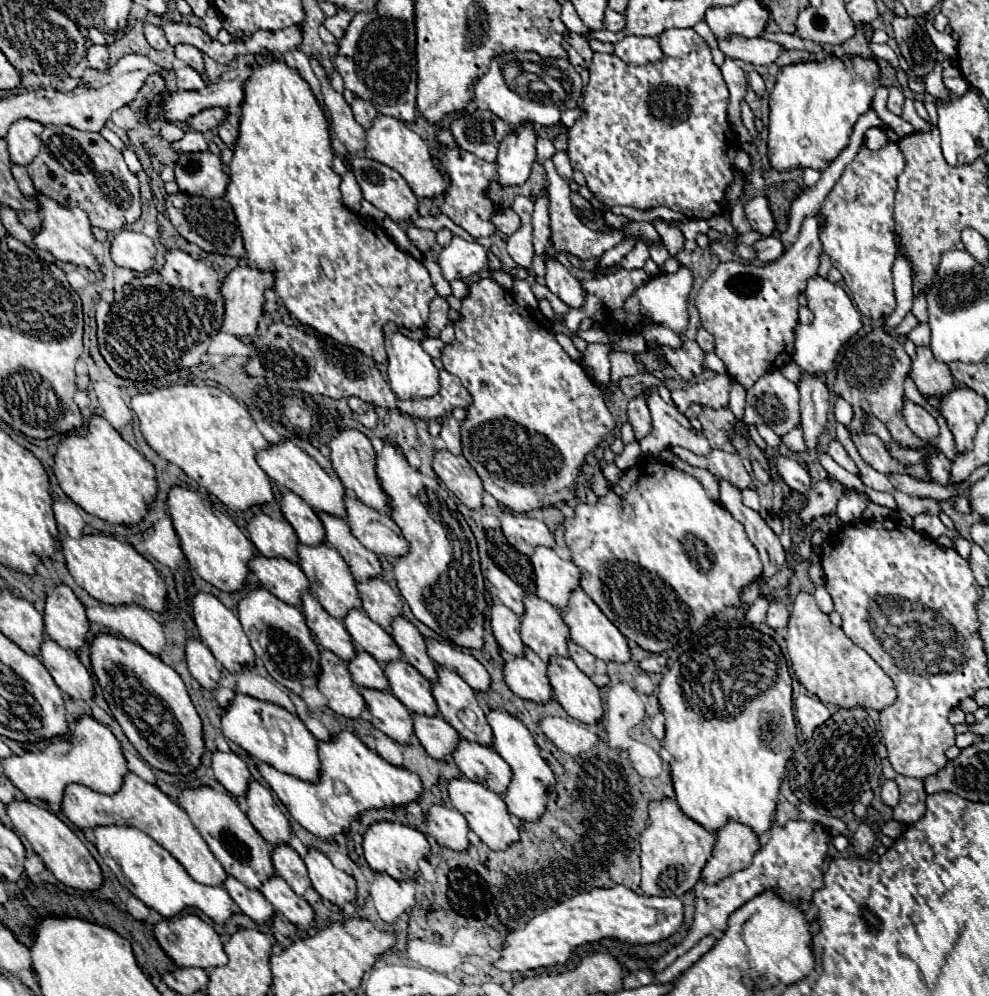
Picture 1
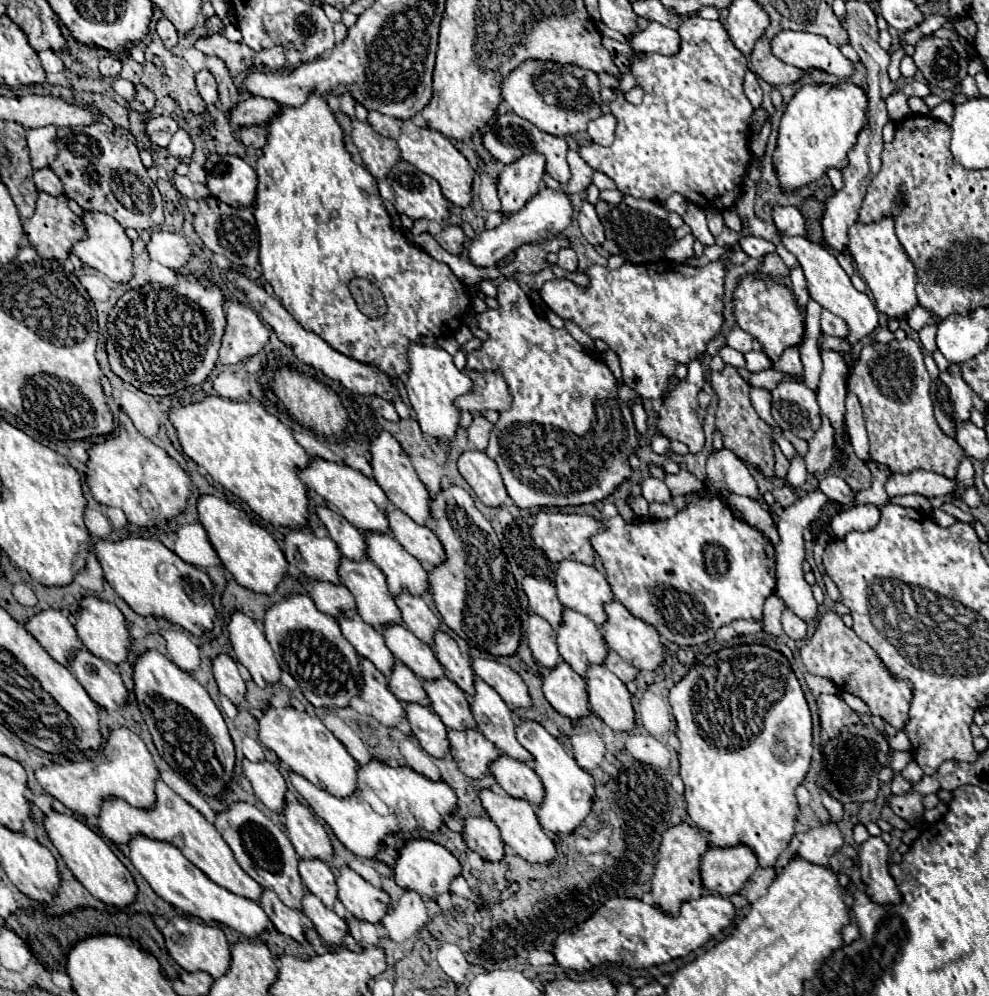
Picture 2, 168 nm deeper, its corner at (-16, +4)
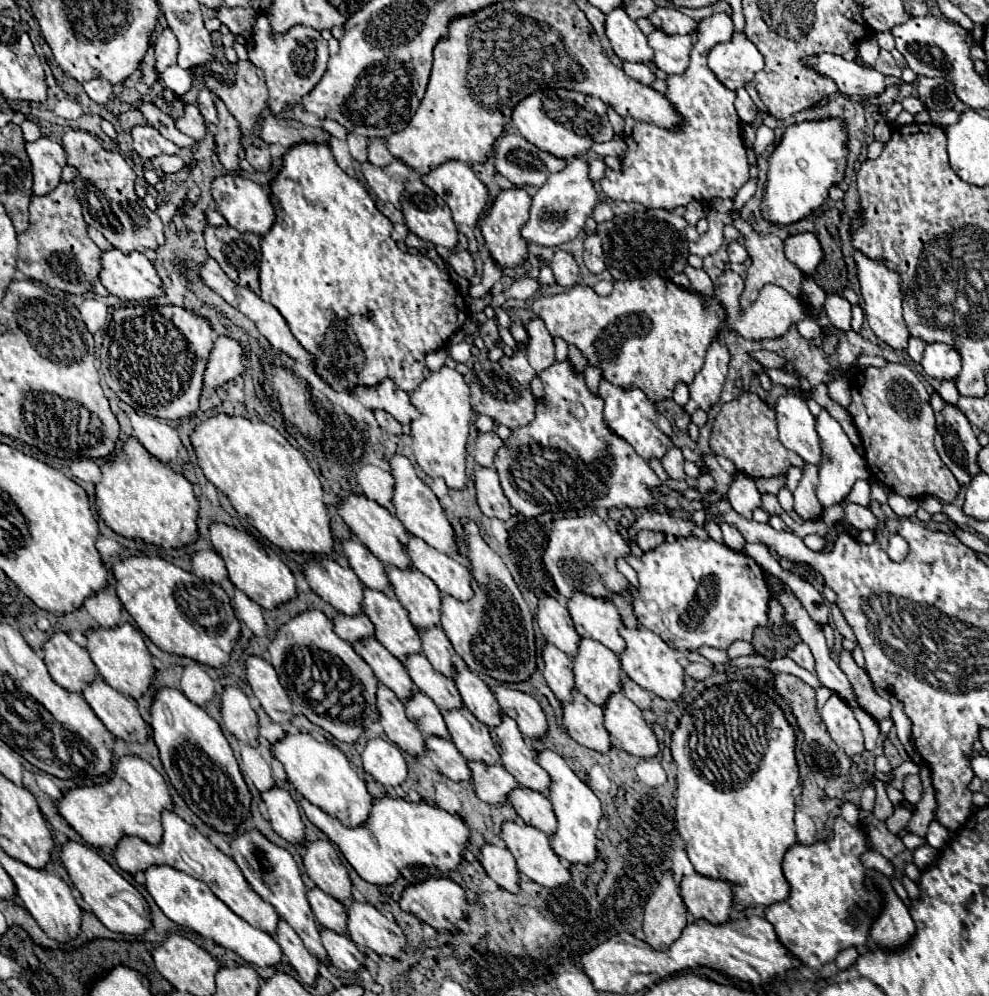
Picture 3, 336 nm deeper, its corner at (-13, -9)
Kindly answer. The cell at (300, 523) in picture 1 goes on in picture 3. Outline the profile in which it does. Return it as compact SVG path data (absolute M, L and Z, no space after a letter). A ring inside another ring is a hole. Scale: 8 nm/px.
M349 539L349 541L343 541L343 549L349 559L351 569L367 587L391 593L393 587L389 587L389 579L385 575L385 565L363 543Z

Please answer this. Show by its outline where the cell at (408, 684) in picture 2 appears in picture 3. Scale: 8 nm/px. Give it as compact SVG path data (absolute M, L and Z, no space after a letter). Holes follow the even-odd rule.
M415 691L413 697L409 701L405 701L405 711L407 711L407 717L417 725L417 729L425 737L435 735L435 737L449 739L449 731L445 727L439 707L425 693Z

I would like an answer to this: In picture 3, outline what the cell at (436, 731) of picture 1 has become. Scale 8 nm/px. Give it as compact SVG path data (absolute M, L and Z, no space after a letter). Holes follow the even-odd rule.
M469 763L473 773L473 787L481 801L501 807L507 801L509 791L517 789L515 777L503 765L485 765L485 763Z

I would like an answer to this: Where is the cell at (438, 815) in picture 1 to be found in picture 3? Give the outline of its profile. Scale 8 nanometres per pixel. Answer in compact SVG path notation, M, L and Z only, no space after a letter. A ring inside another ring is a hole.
M483 845L481 865L487 875L501 887L511 893L519 893L519 869L515 857L509 849L497 845Z

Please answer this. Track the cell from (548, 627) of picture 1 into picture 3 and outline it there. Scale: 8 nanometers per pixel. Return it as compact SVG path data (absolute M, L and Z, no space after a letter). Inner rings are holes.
M581 639L573 671L577 691L599 707L605 707L609 695L621 691L623 671L619 657L593 639Z

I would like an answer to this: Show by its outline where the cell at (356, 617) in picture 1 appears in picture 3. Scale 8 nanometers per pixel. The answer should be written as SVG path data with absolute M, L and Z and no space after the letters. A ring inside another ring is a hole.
M409 655L405 667L413 683L425 695L429 695L439 709L453 711L463 707L463 699L455 687L455 681L443 677L439 671L433 671L433 665L425 659L425 655Z

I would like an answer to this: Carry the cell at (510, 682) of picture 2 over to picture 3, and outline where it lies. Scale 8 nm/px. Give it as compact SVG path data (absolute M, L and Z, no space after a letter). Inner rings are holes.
M499 685L493 689L501 709L505 715L513 717L521 729L521 733L529 739L541 741L547 731L547 719L541 711L541 705L531 697L507 685Z

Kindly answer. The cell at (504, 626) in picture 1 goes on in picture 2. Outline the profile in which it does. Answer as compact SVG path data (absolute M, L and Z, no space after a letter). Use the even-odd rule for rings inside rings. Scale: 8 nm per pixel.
M538 614L528 616L526 638L528 638L528 646L532 650L532 656L544 668L554 668L562 662L562 658L558 654L558 648L556 648L554 628L544 618L540 618Z

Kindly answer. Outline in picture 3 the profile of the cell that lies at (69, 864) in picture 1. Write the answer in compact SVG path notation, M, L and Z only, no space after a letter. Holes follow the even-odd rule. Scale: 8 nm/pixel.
M69 841L61 847L61 861L85 903L107 929L121 935L143 935L147 929L151 929L151 911L145 897L129 881L125 881L103 857L99 857L95 849Z

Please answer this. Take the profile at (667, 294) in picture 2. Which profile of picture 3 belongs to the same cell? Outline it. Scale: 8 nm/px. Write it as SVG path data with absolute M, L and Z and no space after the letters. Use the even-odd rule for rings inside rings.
M725 269L715 283L713 299L707 305L701 303L701 297L695 291L679 289L673 281L653 275L645 279L617 281L613 293L607 297L599 297L591 287L575 285L573 289L561 295L537 299L531 311L537 319L545 323L551 337L561 337L569 345L575 345L591 367L601 369L603 379L607 379L617 387L641 387L649 395L649 399L661 401L673 397L673 389L677 383L689 385L695 379L695 375L703 367L707 347L719 335L719 327L739 333L743 339L761 341L761 339L779 339L789 331L791 325L809 317L809 309L803 305L803 301L795 299L783 287L777 285L765 285L759 291L757 301L749 309L739 307L739 295L741 295L741 277L731 269Z

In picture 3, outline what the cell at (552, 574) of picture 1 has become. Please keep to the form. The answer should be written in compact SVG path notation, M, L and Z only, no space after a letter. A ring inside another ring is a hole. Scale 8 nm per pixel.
M577 591L567 601L567 607L581 637L599 641L617 655L625 651L625 641L619 635L619 627L623 625L623 621L611 601L595 599Z

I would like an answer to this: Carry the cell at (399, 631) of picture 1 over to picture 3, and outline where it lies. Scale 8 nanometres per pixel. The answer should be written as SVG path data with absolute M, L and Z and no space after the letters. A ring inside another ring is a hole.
M467 667L457 669L455 685L463 697L465 707L487 727L497 727L501 723L501 707L493 695L493 691L487 687L487 683Z

